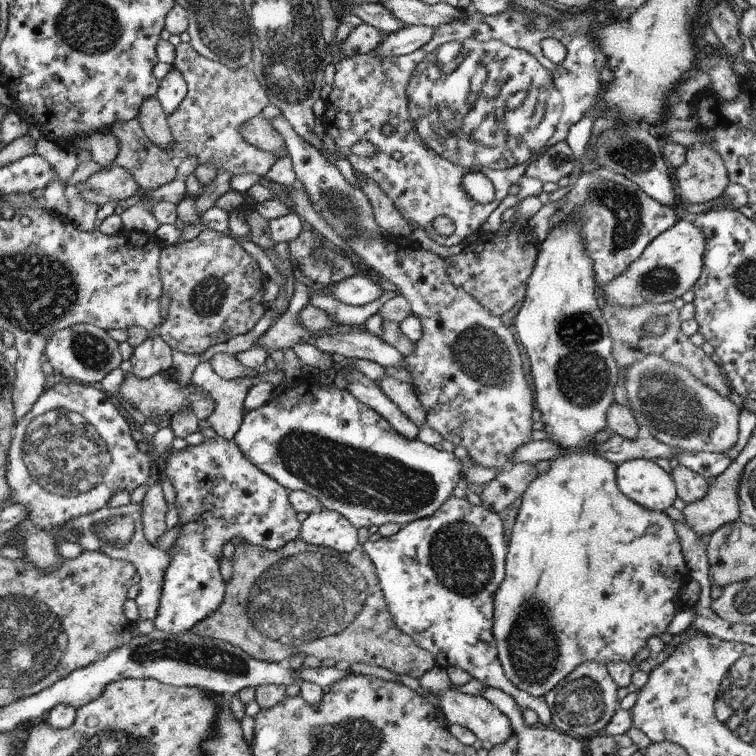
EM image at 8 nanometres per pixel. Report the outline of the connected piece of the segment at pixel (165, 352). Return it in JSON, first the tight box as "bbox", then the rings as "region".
{"bbox":[129,329,173,378],"region":[[[154,329],[148,338],[133,350],[129,361],[132,364],[132,376],[147,378],[157,373],[164,373],[172,367],[173,349]]]}

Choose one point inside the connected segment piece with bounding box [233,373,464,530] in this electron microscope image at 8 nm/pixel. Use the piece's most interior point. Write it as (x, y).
(315, 438)

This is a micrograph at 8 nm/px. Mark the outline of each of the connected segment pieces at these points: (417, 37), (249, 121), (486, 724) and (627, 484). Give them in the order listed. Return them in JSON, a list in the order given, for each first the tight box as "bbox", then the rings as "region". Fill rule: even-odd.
[{"bbox":[376,25,436,58],"region":[[[406,25],[402,30],[384,36],[383,42],[376,50],[376,56],[394,58],[411,54],[432,40],[436,27],[425,25]]]},{"bbox":[240,112,286,160],"region":[[[259,112],[252,118],[243,119],[240,127],[240,135],[254,148],[274,154],[276,160],[286,156],[284,138],[280,132],[270,124]]]},{"bbox":[418,665,513,745],"region":[[[436,665],[432,670],[428,670],[418,682],[420,682],[424,692],[432,693],[436,695],[434,698],[439,699],[438,707],[441,708],[441,712],[448,723],[468,728],[468,731],[472,732],[476,739],[482,742],[489,740],[493,745],[504,744],[512,736],[513,729],[508,716],[505,716],[492,702],[485,700],[484,697],[460,692],[458,687],[451,684],[446,669]]]},{"bbox":[616,459,677,513],"region":[[[632,459],[618,465],[616,484],[629,500],[652,511],[664,513],[677,498],[672,476],[649,459]]]}]

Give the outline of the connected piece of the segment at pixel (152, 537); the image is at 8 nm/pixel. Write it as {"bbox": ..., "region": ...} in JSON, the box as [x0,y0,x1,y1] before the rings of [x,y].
{"bbox":[142,481,171,546],"region":[[[155,481],[148,488],[146,496],[142,502],[142,524],[143,532],[147,542],[156,546],[158,538],[168,531],[166,527],[166,513],[171,507],[166,504],[162,486]]]}

